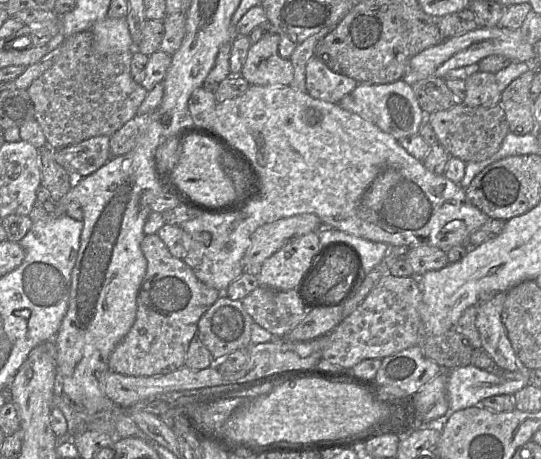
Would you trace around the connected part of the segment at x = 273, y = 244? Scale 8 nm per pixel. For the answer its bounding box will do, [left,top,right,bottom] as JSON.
[242,214,322,271]

